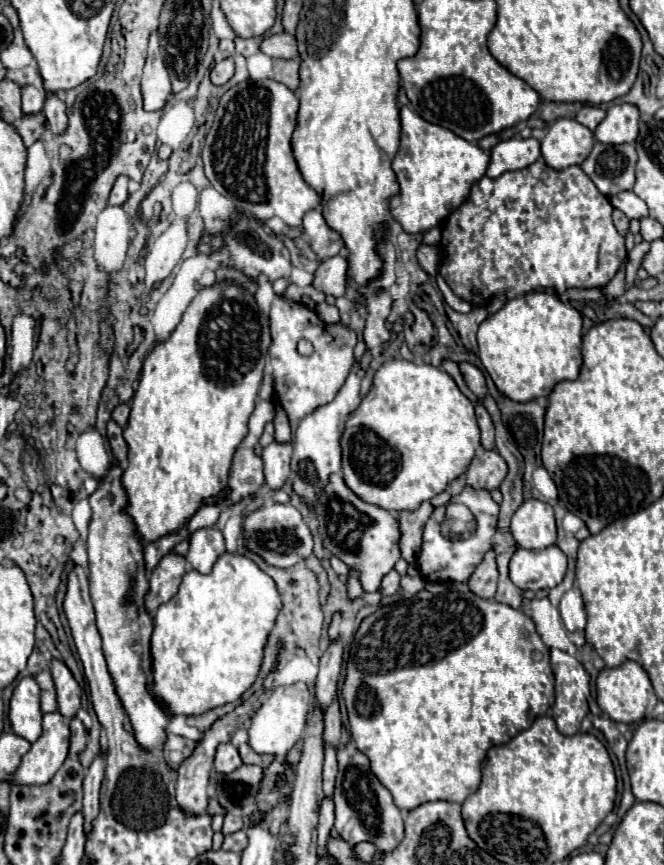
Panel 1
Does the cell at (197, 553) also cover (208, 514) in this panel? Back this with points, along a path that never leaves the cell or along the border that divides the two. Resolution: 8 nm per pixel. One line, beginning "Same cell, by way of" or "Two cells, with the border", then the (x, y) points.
Two cells, with the border (189, 534), (192, 534), (192, 532), (198, 530), (198, 528), (209, 528), (218, 526)

